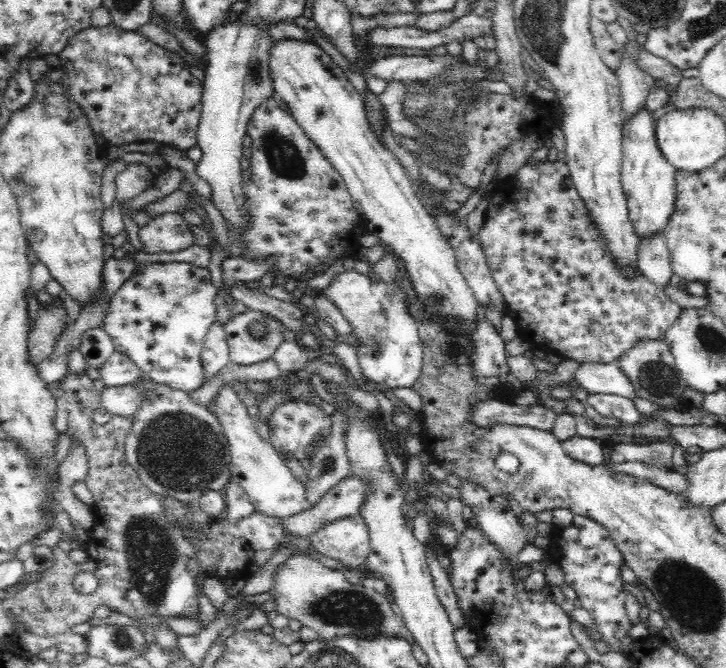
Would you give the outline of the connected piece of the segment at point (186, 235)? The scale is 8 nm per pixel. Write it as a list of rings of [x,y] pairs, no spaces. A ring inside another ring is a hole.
[[[166,213],[158,216],[139,231],[143,248],[138,252],[174,253],[184,250],[194,244],[188,223],[178,213]]]

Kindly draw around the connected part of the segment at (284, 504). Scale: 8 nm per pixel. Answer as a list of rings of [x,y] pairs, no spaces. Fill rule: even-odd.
[[[222,385],[212,400],[211,409],[222,425],[222,432],[228,440],[231,481],[244,487],[255,510],[271,517],[288,518],[308,507],[305,485],[292,475],[284,465],[282,456],[258,435],[256,423],[248,415],[232,387]]]

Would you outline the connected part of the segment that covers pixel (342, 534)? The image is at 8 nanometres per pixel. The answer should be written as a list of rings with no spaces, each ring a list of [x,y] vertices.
[[[360,513],[327,522],[309,534],[311,546],[326,558],[334,558],[347,568],[366,563],[370,554],[370,535]]]

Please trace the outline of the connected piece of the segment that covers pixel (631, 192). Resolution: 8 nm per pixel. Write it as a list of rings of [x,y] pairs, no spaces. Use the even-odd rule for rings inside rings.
[[[645,106],[634,117],[625,120],[622,127],[621,186],[626,193],[630,221],[639,238],[650,238],[658,232],[663,234],[676,204],[677,168],[664,158],[656,142],[655,130],[656,121]]]

